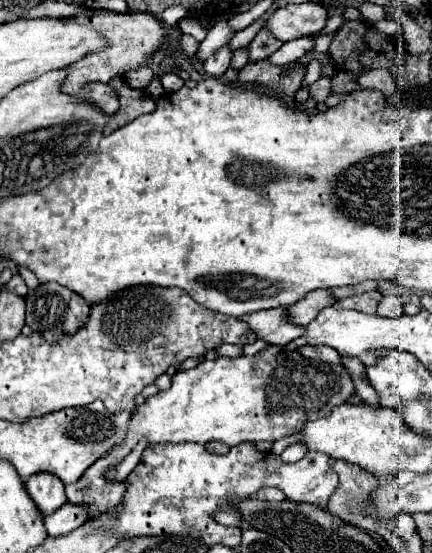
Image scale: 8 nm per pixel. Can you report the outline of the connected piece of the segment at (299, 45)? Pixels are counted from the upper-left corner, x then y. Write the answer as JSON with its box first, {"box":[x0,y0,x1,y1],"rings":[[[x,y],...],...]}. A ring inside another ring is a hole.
{"box":[270,38,314,66],"rings":[[[298,38],[292,42],[284,42],[282,48],[270,56],[270,62],[284,66],[284,64],[300,60],[302,56],[306,56],[312,50],[314,50],[314,38]]]}

